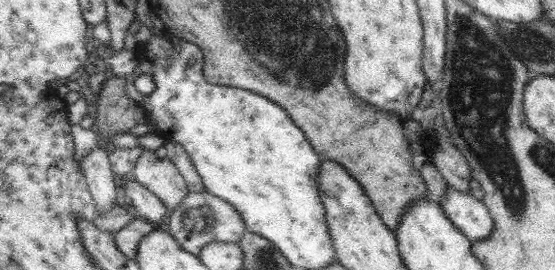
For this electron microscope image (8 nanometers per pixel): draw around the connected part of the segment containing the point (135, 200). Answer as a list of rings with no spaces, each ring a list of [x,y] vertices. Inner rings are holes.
[[[135,177],[127,178],[121,183],[121,188],[124,190],[123,195],[126,194],[132,199],[132,209],[136,214],[163,227],[169,207],[153,190],[139,183]]]

